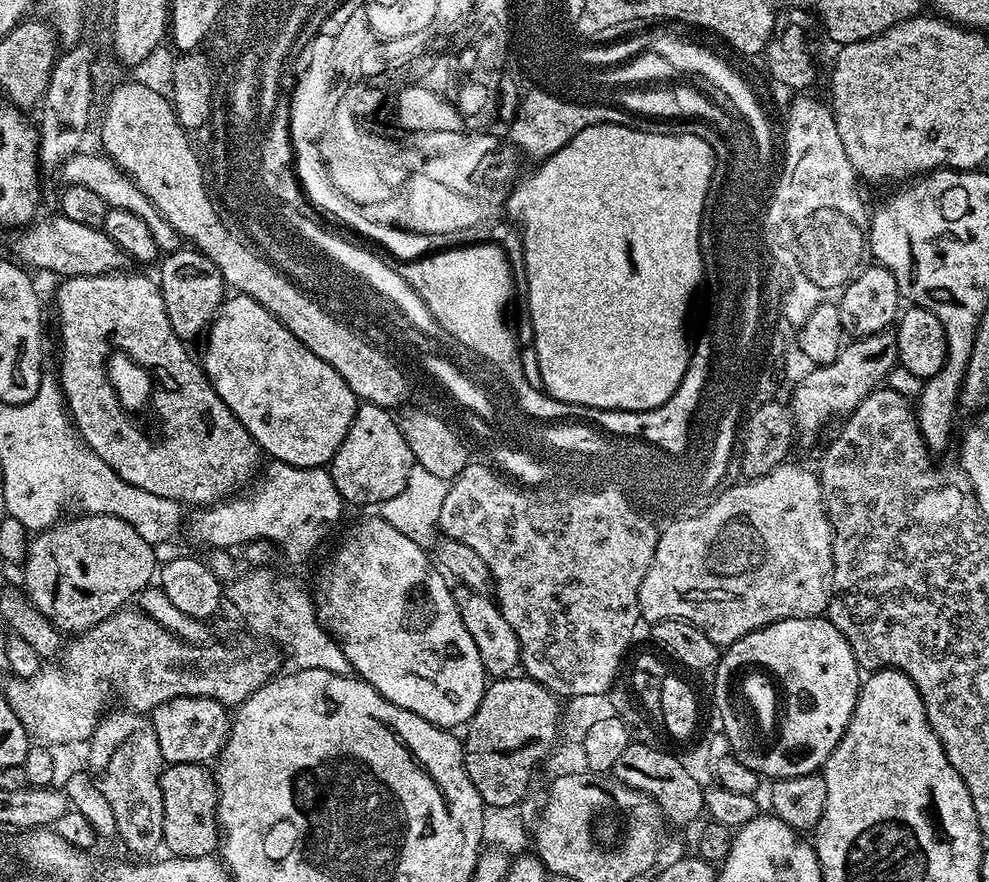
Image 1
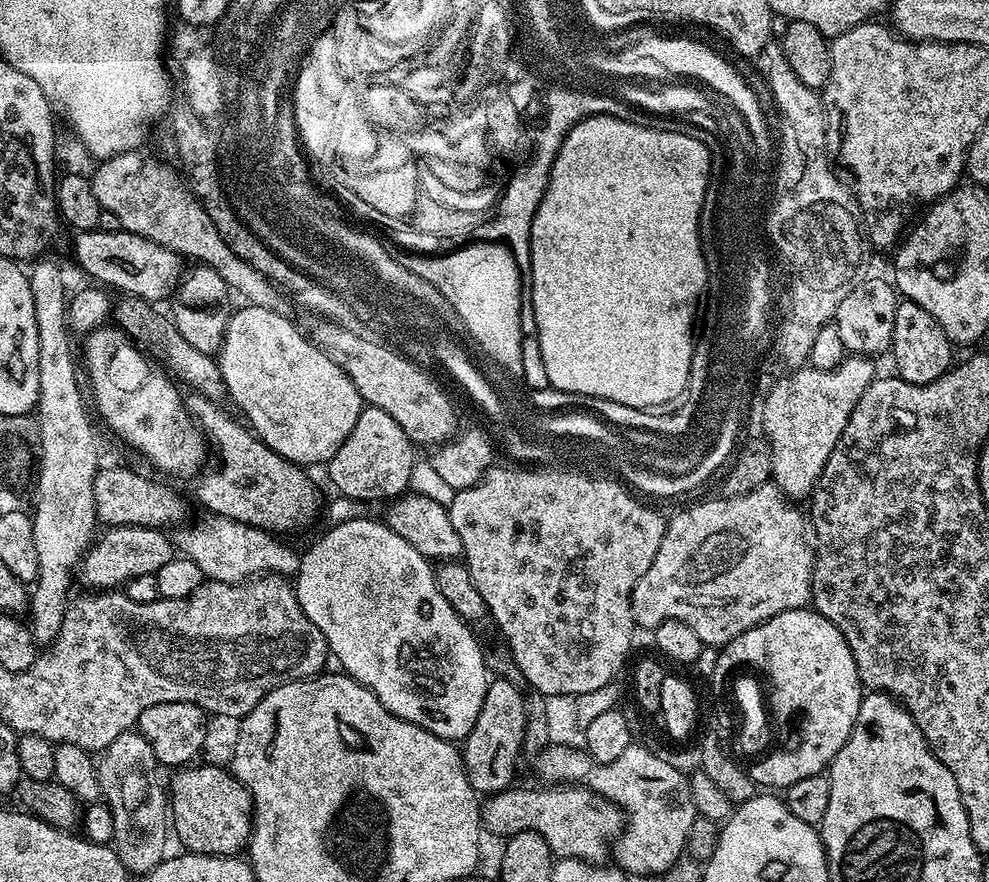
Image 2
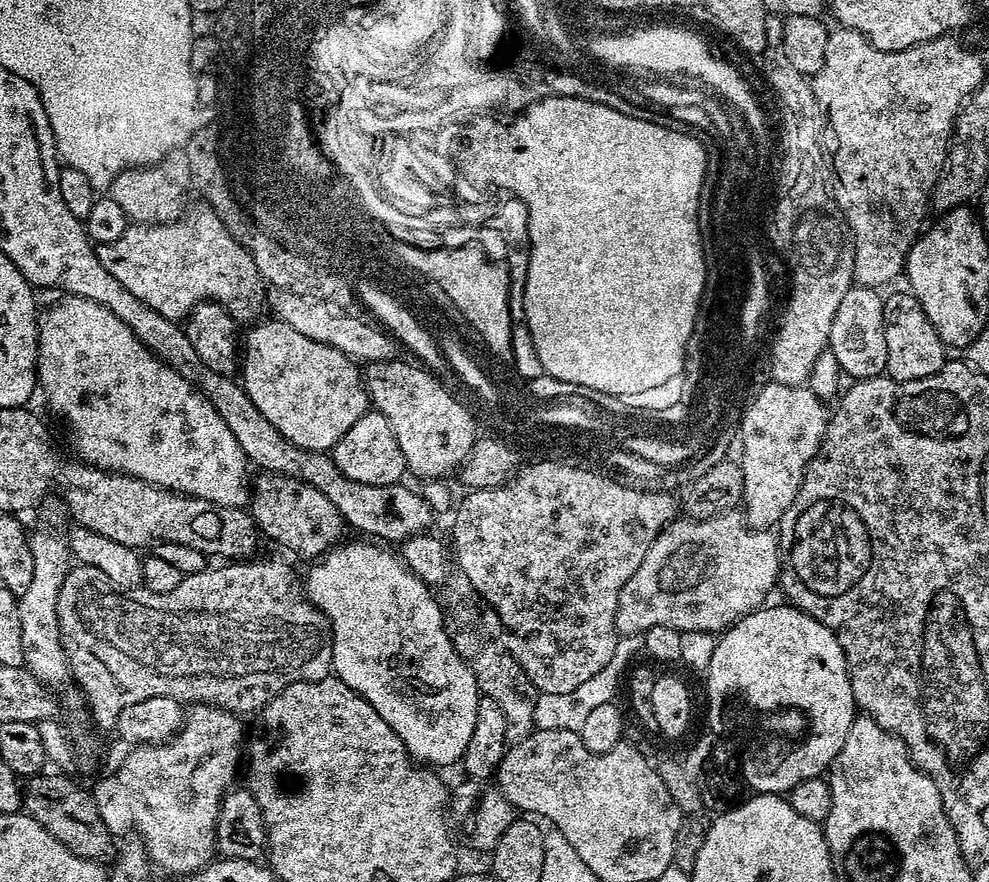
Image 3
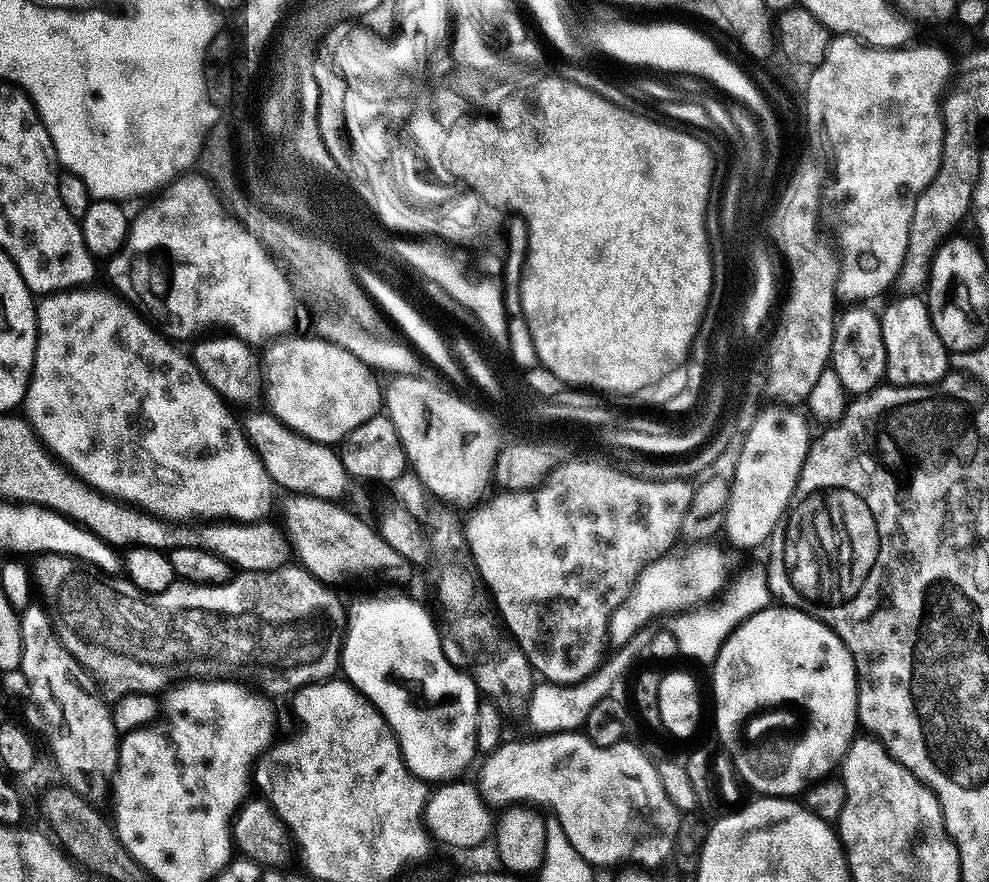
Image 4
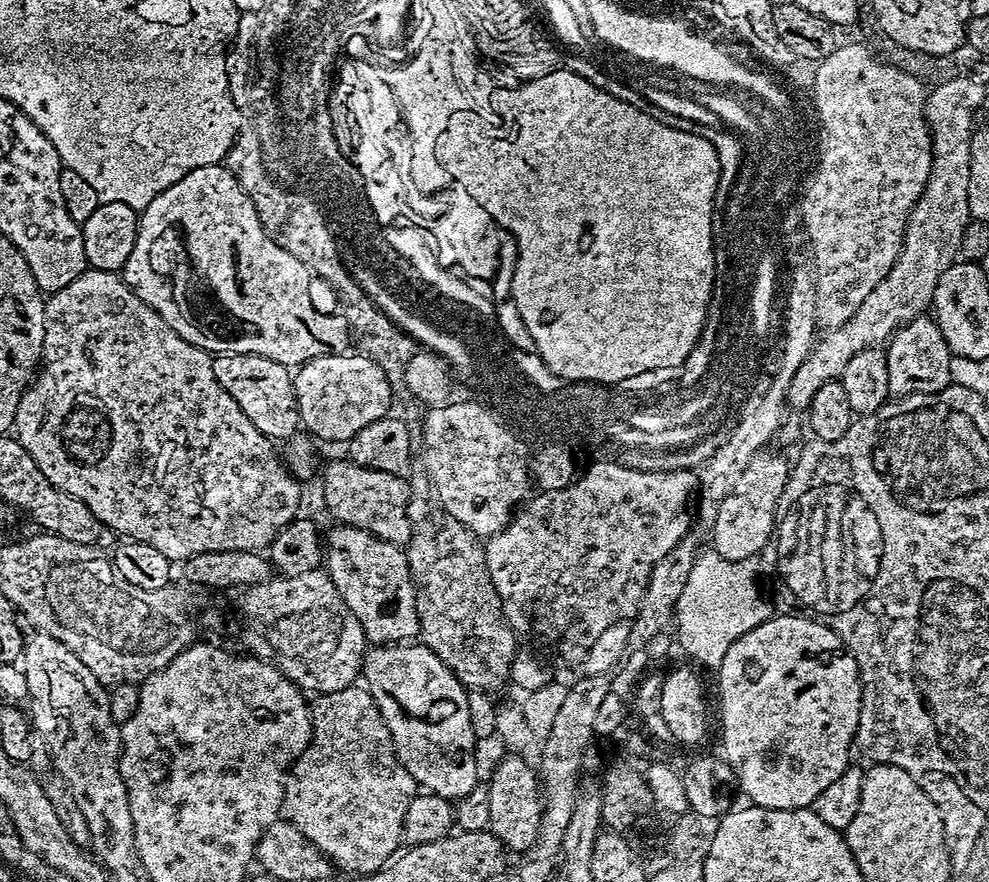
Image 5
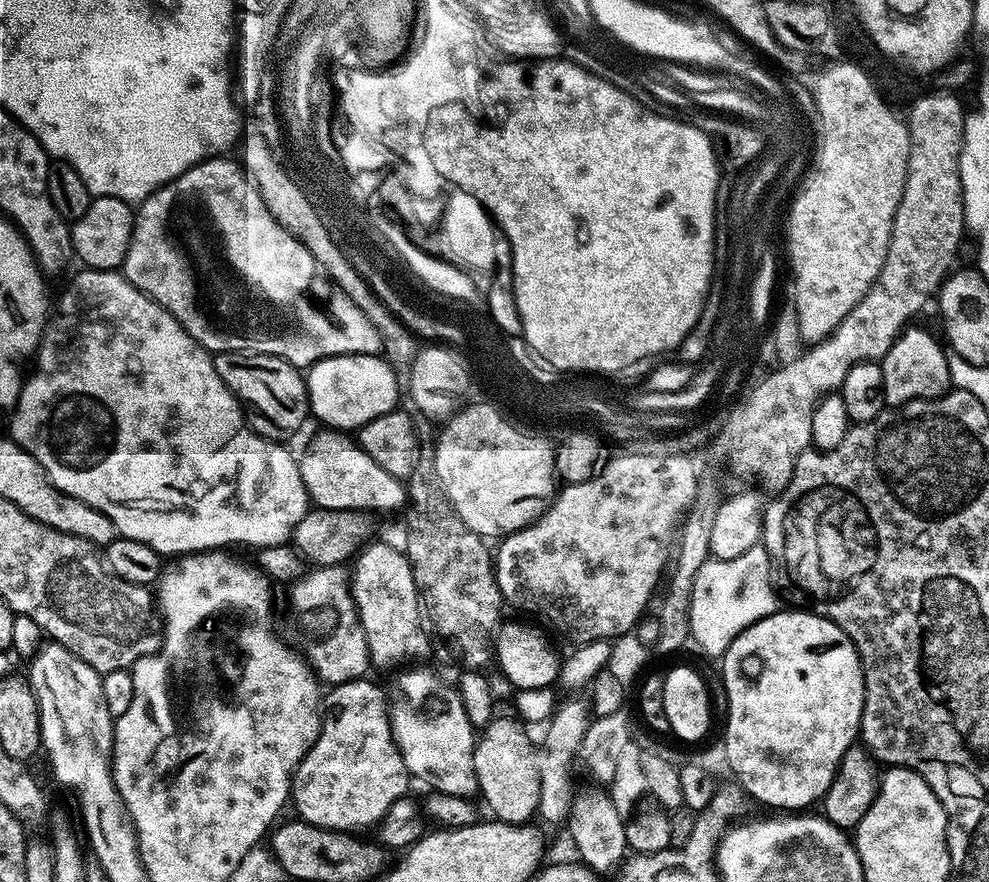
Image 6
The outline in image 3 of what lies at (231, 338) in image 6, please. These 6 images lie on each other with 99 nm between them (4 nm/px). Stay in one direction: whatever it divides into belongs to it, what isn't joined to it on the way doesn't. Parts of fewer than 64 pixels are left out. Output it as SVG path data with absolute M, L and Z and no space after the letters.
M205 202L197 203L172 223L128 227L118 242L99 245L96 257L123 288L130 290L130 294L134 294L140 303L150 306L150 310L162 314L162 318L180 322L194 311L196 305L211 302L224 307L233 321L255 321L255 316L260 312L261 272L248 250L229 234L214 210Z

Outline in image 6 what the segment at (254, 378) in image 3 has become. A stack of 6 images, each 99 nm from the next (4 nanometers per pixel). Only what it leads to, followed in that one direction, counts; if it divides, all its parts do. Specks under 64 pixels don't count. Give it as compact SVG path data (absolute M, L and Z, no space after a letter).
M380 354L327 356L307 369L306 383L311 415L332 430L359 430L374 418L382 418L382 414L393 411L400 399L395 370Z

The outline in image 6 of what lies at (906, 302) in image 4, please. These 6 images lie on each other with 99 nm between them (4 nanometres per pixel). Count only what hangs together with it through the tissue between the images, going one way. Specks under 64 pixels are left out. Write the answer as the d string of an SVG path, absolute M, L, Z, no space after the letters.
M908 326L890 346L884 359L879 361L882 370L884 403L889 409L901 408L915 400L936 400L953 387L952 371L948 365L949 353L924 328Z

